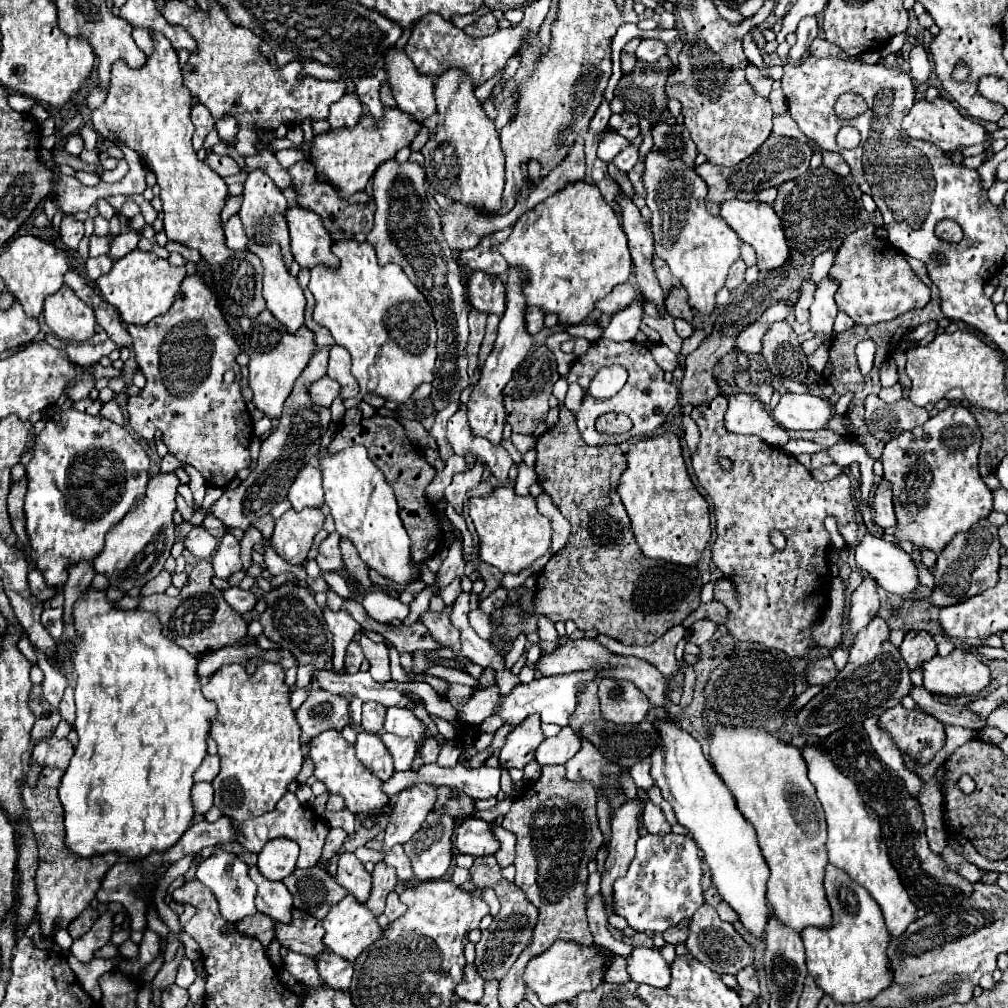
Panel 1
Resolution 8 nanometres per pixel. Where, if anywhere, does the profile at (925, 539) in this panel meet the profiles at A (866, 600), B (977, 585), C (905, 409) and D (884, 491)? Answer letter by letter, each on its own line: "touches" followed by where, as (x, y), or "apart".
A: apart
B: touches (962, 532)
C: touches (907, 430)
D: touches (892, 499)

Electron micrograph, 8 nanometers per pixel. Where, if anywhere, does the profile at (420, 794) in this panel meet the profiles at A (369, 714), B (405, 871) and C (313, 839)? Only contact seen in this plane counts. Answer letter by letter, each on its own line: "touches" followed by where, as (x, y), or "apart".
A: apart
B: touches (392, 847)
C: apart

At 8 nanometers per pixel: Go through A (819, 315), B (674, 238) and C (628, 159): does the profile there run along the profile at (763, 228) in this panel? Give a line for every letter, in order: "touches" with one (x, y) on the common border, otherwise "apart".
A: apart
B: touches (730, 226)
C: apart

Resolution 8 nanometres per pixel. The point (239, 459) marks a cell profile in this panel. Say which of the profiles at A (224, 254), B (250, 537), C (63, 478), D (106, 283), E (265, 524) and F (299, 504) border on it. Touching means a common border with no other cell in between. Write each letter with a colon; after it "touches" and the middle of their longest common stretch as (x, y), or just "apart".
A: touches (217, 300)
B: apart
C: touches (129, 429)
D: touches (161, 314)
E: apart
F: apart

